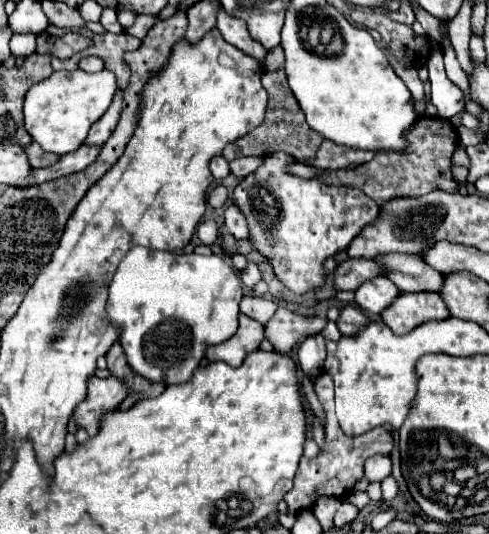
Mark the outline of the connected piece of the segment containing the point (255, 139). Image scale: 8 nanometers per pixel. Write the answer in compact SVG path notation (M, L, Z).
M283 69L265 71L261 75L261 81L269 93L269 107L267 107L265 121L257 129L247 133L245 137L229 143L221 155L227 161L233 161L237 157L247 157L247 155L265 157L275 151L283 151L283 153L293 155L299 163L307 165L307 161L317 153L319 145L323 143L323 137L319 133L313 133L313 129L309 129L309 125L305 125L305 115L301 113L301 107L297 105L297 99L293 97L293 93L289 93L289 85L287 85L287 77L285 77Z

